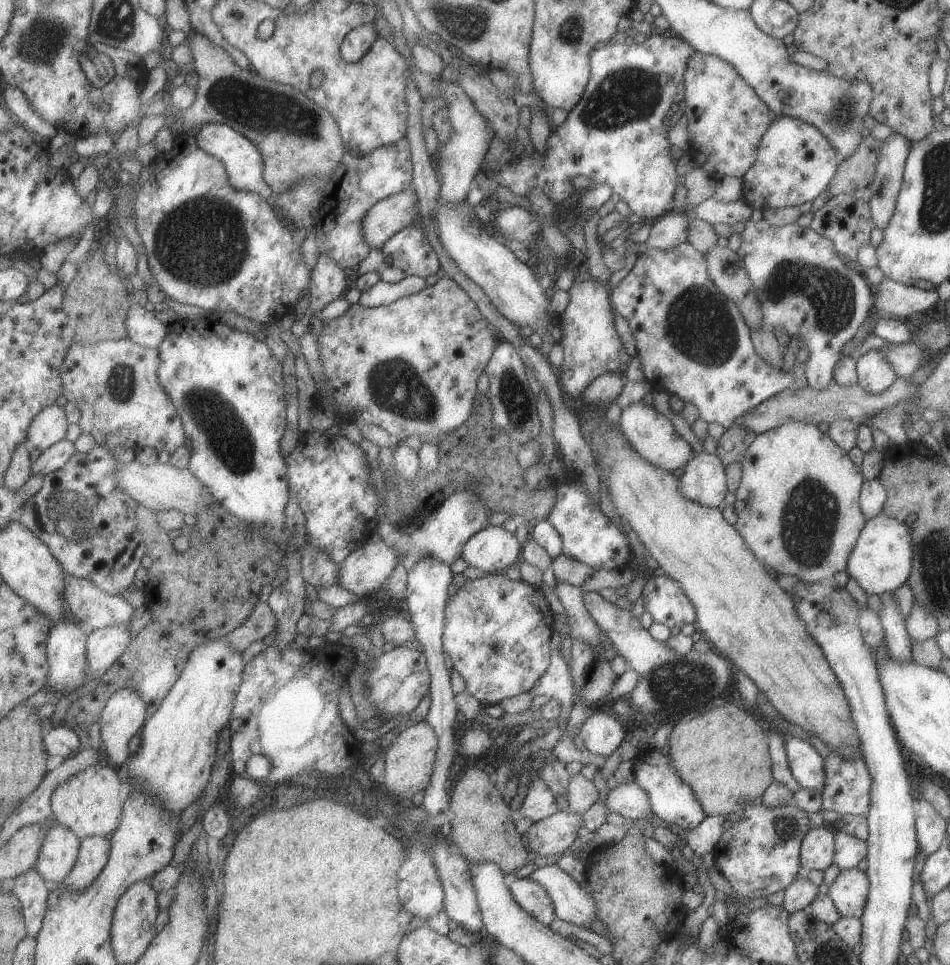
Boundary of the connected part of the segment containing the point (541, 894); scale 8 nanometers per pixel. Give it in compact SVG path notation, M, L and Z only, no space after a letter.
M529 877L525 879L511 878L509 885L515 900L527 912L547 926L553 924L553 920L557 918L554 900L540 882Z

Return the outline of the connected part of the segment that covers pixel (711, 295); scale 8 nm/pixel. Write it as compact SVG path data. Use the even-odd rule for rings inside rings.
M687 241L667 250L643 246L631 270L611 291L611 304L615 314L627 320L645 381L655 391L665 391L693 404L698 416L706 423L715 422L726 429L739 415L766 398L783 389L800 389L807 384L806 362L795 362L785 371L773 368L759 358L750 339L750 328L739 309L716 289L707 276L706 256Z

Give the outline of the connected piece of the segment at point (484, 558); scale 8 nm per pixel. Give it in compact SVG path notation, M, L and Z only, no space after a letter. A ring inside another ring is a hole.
M489 524L470 538L463 558L469 566L475 566L489 574L500 574L519 560L524 545L522 538L515 535L515 532L511 533L501 525Z

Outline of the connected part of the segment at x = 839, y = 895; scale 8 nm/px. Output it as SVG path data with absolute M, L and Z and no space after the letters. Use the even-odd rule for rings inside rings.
M856 868L840 870L828 886L828 897L841 917L860 919L868 897L867 875Z

